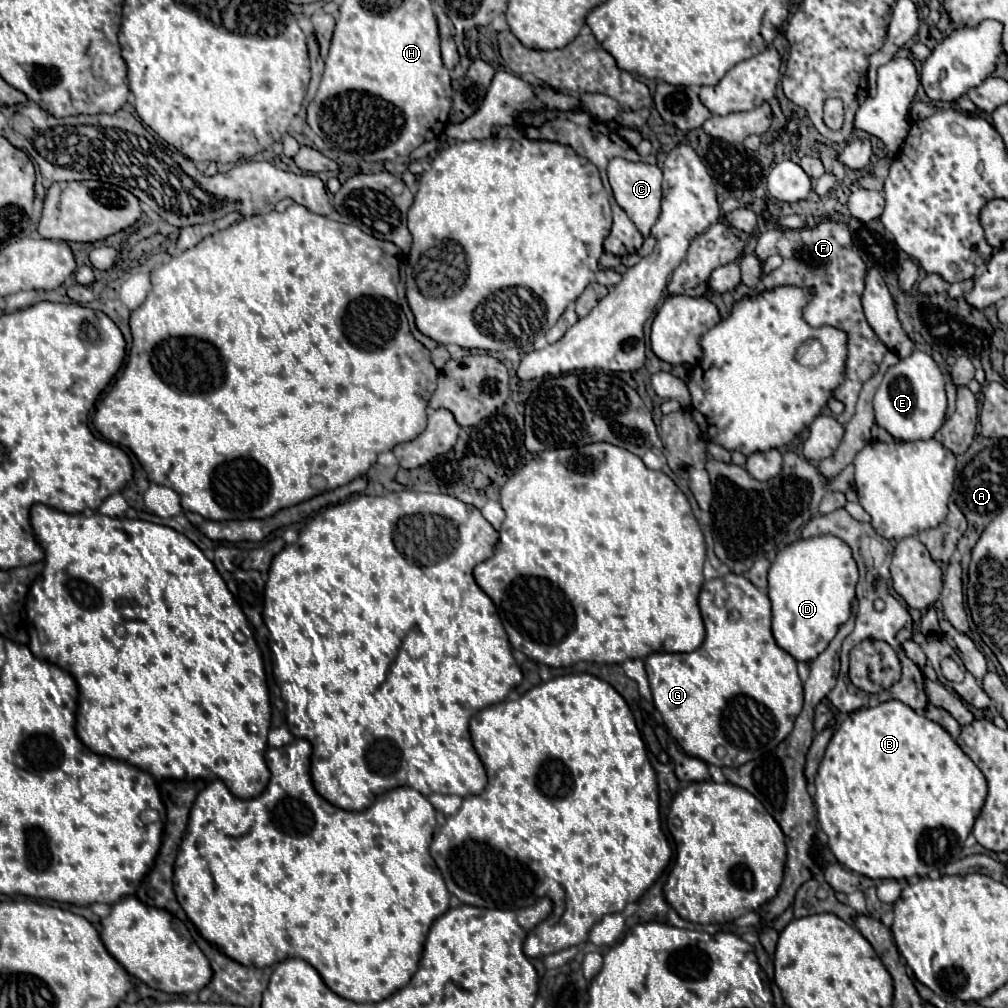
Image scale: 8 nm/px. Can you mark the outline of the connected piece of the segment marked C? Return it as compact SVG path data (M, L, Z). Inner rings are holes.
M612 159L608 165L608 179L616 197L616 203L628 213L628 217L636 223L644 236L642 247L638 250L641 257L653 252L656 239L650 235L650 229L660 217L660 201L662 201L662 171L658 165L646 163L628 163L626 159Z

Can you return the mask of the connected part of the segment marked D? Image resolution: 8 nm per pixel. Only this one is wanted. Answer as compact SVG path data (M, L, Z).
M818 535L808 539L796 539L776 553L768 569L768 597L772 601L772 633L776 643L788 651L796 661L816 659L838 633L840 625L850 619L852 601L858 585L858 565L852 557L852 549L836 535Z

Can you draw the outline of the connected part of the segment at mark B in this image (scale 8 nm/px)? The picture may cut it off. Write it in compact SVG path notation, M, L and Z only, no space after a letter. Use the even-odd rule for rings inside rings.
M892 699L872 709L858 709L840 723L816 775L814 805L838 863L870 879L910 879L924 877L960 857L986 791L982 771L938 723Z

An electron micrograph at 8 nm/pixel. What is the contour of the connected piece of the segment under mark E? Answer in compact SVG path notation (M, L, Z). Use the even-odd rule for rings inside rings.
M914 349L912 355L908 355L908 359L900 359L900 363L888 367L874 395L876 423L902 441L934 437L934 433L944 423L946 405L948 403L944 391L944 375L932 357L918 349Z

